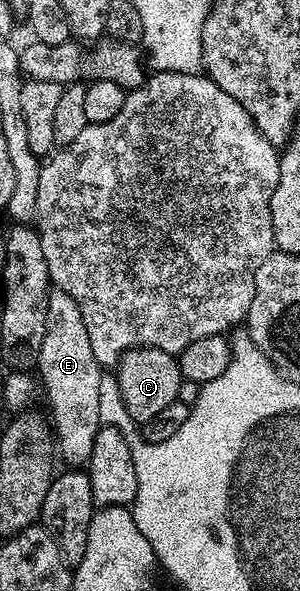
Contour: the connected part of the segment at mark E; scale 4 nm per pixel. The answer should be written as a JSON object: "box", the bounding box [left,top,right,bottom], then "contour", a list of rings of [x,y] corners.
{"box":[37,287,104,466],"contour":[[[52,287],[49,294],[49,314],[45,326],[45,342],[41,342],[41,354],[37,373],[47,387],[47,400],[51,403],[49,419],[53,425],[58,455],[67,466],[83,466],[93,454],[93,438],[101,427],[99,399],[101,398],[101,374],[104,369],[93,358],[93,346],[89,346],[89,334],[81,318],[81,310],[69,294]]]}

